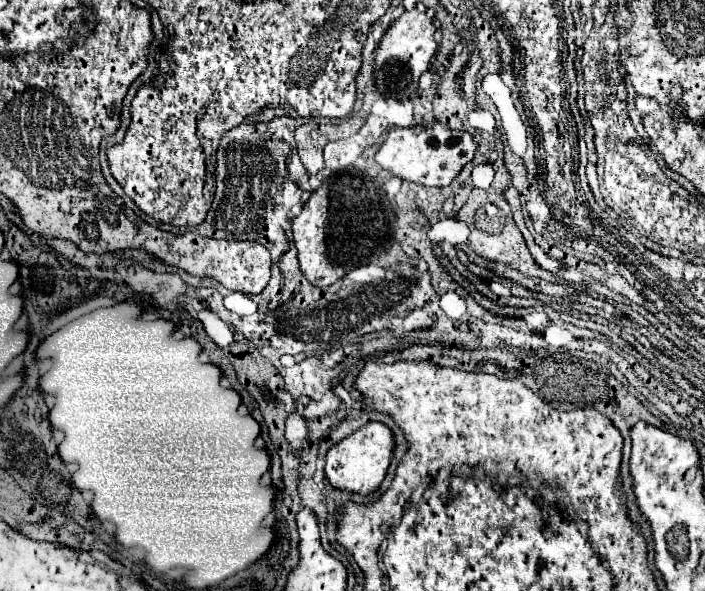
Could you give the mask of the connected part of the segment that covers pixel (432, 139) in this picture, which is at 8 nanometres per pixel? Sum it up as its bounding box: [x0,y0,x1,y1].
[375,124,477,186]

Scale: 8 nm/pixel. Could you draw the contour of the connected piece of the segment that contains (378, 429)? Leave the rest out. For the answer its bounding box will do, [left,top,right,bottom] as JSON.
[325,422,395,494]

